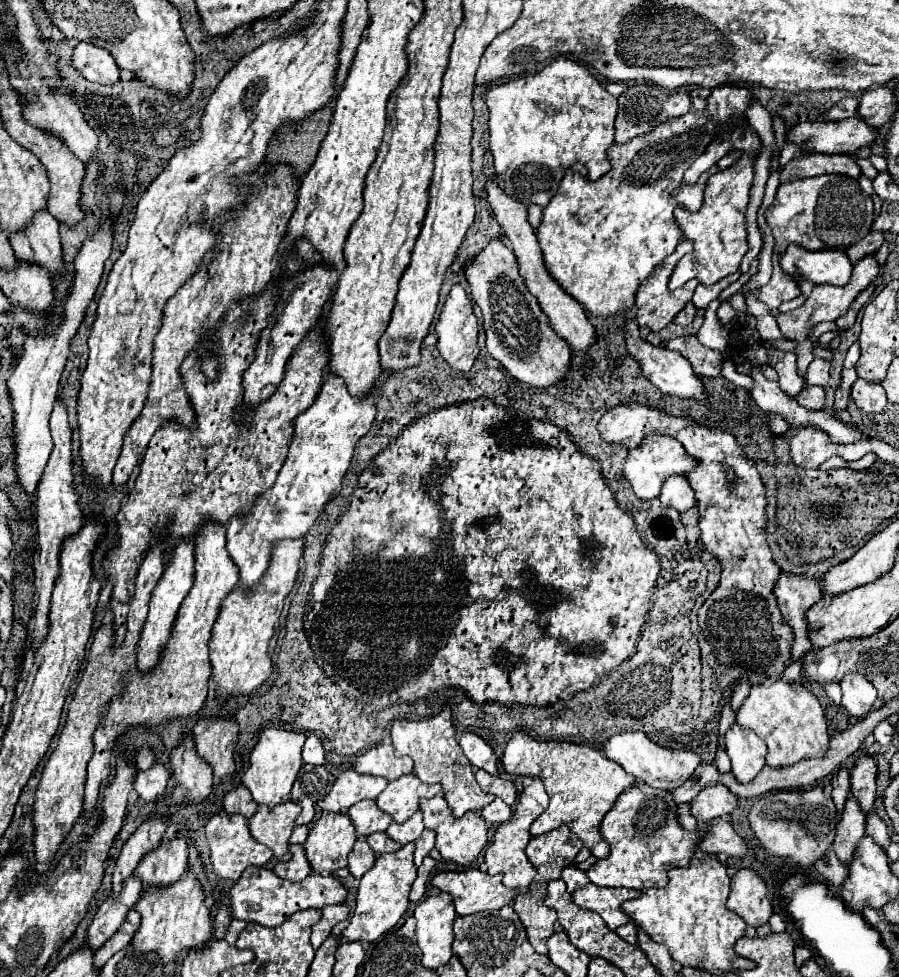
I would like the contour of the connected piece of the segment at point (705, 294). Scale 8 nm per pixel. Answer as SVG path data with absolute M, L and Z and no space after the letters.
M740 271L738 273L732 273L732 275L728 275L728 279L722 279L720 283L714 283L712 287L706 287L706 285L698 285L696 287L696 291L694 291L694 297L692 297L692 303L696 305L696 309L706 309L708 307L708 303L710 301L714 301L718 295L720 295L720 291L722 289L726 289L728 285L732 285L734 281L738 281L740 279Z

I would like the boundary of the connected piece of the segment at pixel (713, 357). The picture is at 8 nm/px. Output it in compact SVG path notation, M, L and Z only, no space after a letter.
M688 335L688 337L672 339L666 347L682 353L682 357L686 357L690 361L692 369L696 371L696 375L704 375L704 377L716 377L716 375L720 375L722 353L712 351L712 349L700 345L700 341L696 337Z

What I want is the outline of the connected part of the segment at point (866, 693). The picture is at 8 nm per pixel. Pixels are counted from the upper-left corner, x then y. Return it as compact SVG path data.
M846 673L840 685L842 685L842 707L850 715L862 717L872 709L872 703L876 701L876 689L862 673Z

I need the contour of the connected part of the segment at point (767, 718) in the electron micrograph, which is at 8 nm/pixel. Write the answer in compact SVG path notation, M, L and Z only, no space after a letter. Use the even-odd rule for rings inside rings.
M774 681L772 685L752 685L748 697L742 701L740 709L736 711L736 723L742 727L752 727L752 731L768 745L766 765L770 767L784 767L790 763L796 763L806 757L820 757L828 747L828 725L822 705L818 703L816 695L802 683L792 681Z

